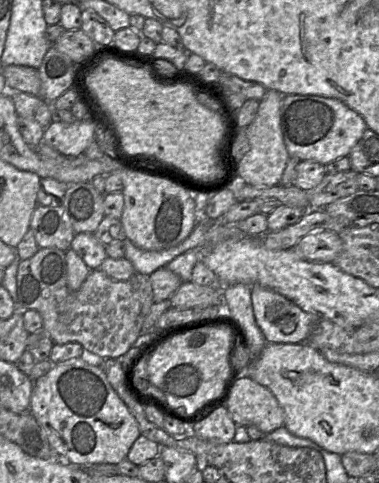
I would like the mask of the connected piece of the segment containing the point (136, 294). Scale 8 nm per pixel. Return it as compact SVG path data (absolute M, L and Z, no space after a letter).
M39 248L38 251L31 258L21 260L18 266L16 279L18 297L17 310L26 311L29 309L33 309L38 311L43 319L43 329L48 333L49 337L51 338L54 344L77 342L80 343L84 349L103 359L118 359L132 347L132 345L139 337L145 317L148 315L151 306L154 303L149 275L142 273L135 273L132 277L125 281L115 281L109 278L101 270L95 269L90 271L87 278L84 280L84 282L77 291L70 290L67 285L67 266L65 251L60 250L58 248Z

